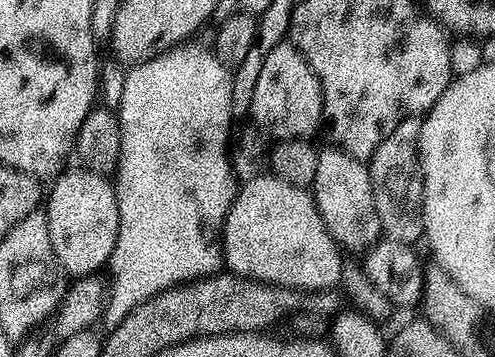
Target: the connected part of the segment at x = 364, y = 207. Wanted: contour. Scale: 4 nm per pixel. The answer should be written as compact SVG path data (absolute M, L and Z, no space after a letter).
M323 148L318 154L316 179L312 186L314 202L337 245L346 251L365 251L384 237L380 215L376 215L370 170L367 162L348 155L340 148L329 148Z

